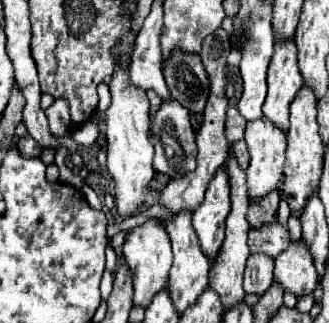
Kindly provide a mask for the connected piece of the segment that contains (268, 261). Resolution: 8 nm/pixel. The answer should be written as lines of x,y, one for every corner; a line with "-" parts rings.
262,254
250,256
244,270
246,294
262,296
272,284
272,272
274,272
274,260
270,256
262,256

